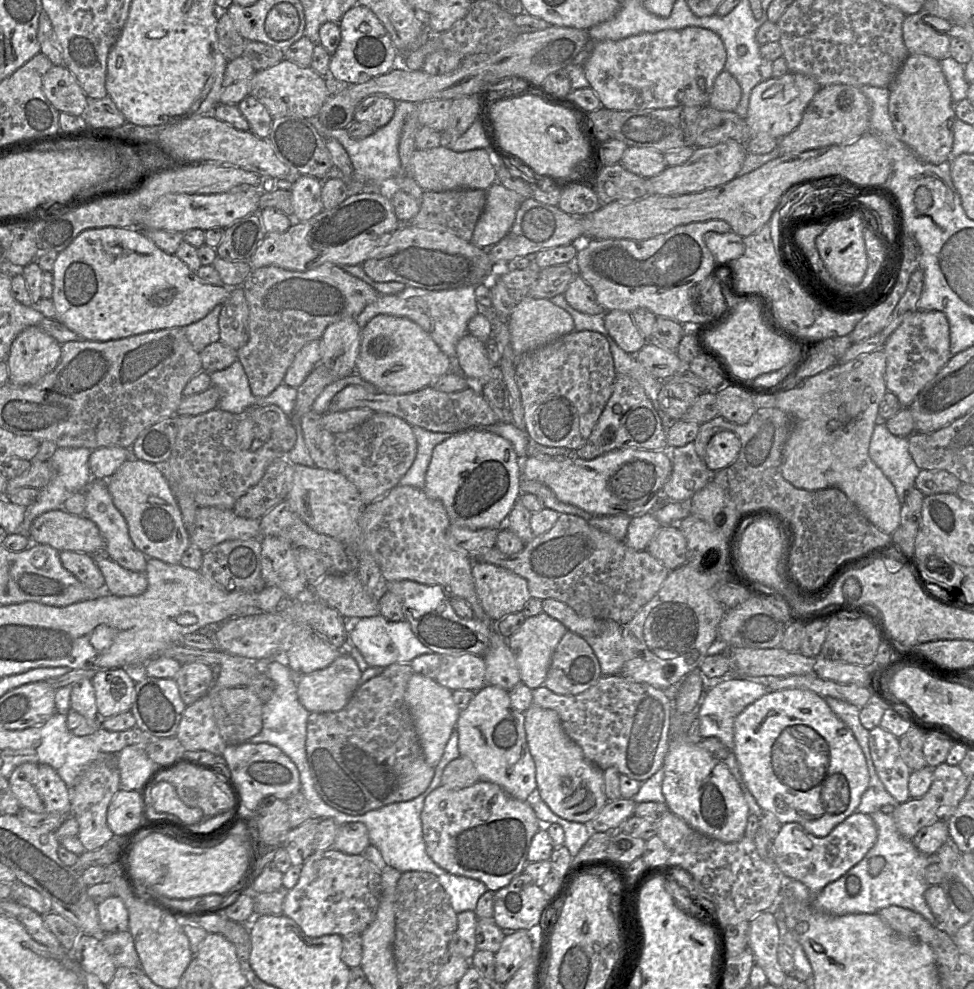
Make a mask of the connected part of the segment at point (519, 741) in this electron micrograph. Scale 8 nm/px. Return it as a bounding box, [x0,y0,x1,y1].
[455,685,537,801]

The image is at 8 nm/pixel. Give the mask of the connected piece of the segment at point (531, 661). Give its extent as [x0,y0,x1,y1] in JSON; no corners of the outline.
[507,611,567,690]

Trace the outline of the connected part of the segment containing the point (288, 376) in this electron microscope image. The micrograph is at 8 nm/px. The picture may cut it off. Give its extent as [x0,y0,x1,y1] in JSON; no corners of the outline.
[283,339,321,388]

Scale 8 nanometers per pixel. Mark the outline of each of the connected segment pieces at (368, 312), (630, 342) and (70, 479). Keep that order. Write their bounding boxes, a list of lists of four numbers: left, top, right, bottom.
[[356,285,482,360],[603,310,647,355],[21,448,93,534]]

